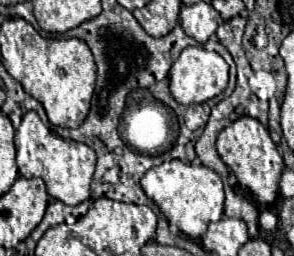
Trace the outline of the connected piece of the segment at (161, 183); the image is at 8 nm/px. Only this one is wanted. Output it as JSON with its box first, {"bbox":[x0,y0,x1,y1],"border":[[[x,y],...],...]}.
{"bbox":[141,160,223,240],"border":[[[169,160],[151,168],[143,178],[141,186],[145,194],[161,208],[169,224],[175,224],[183,234],[197,240],[205,234],[209,222],[217,222],[223,216],[223,182],[207,166],[191,166],[181,160]]]}

